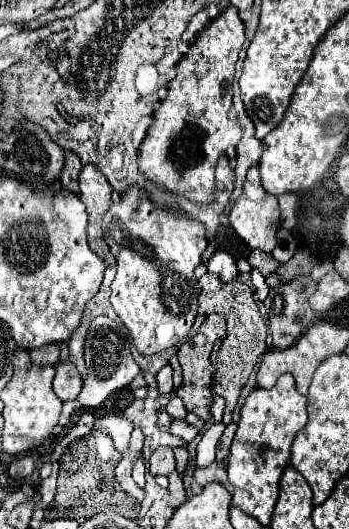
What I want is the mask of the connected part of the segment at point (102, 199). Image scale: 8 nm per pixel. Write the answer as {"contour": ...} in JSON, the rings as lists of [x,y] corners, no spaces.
{"contour":[[[83,166],[79,174],[79,188],[81,188],[79,198],[87,206],[87,212],[89,212],[89,228],[87,228],[89,246],[99,258],[103,258],[103,262],[111,266],[115,264],[115,256],[105,244],[103,230],[101,230],[101,220],[111,206],[111,186],[97,168]]]}

